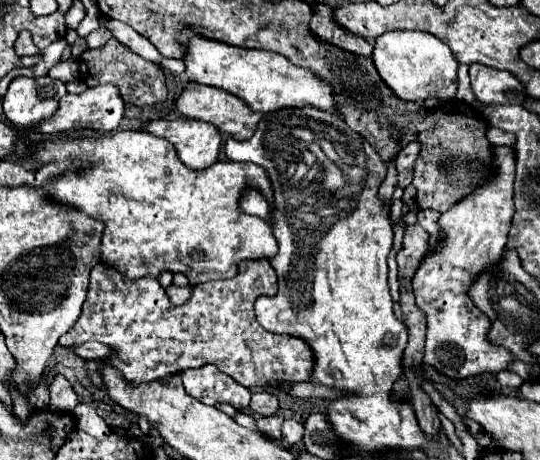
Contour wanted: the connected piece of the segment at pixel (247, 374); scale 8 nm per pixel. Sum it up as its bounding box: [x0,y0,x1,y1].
[60,259,314,387]

